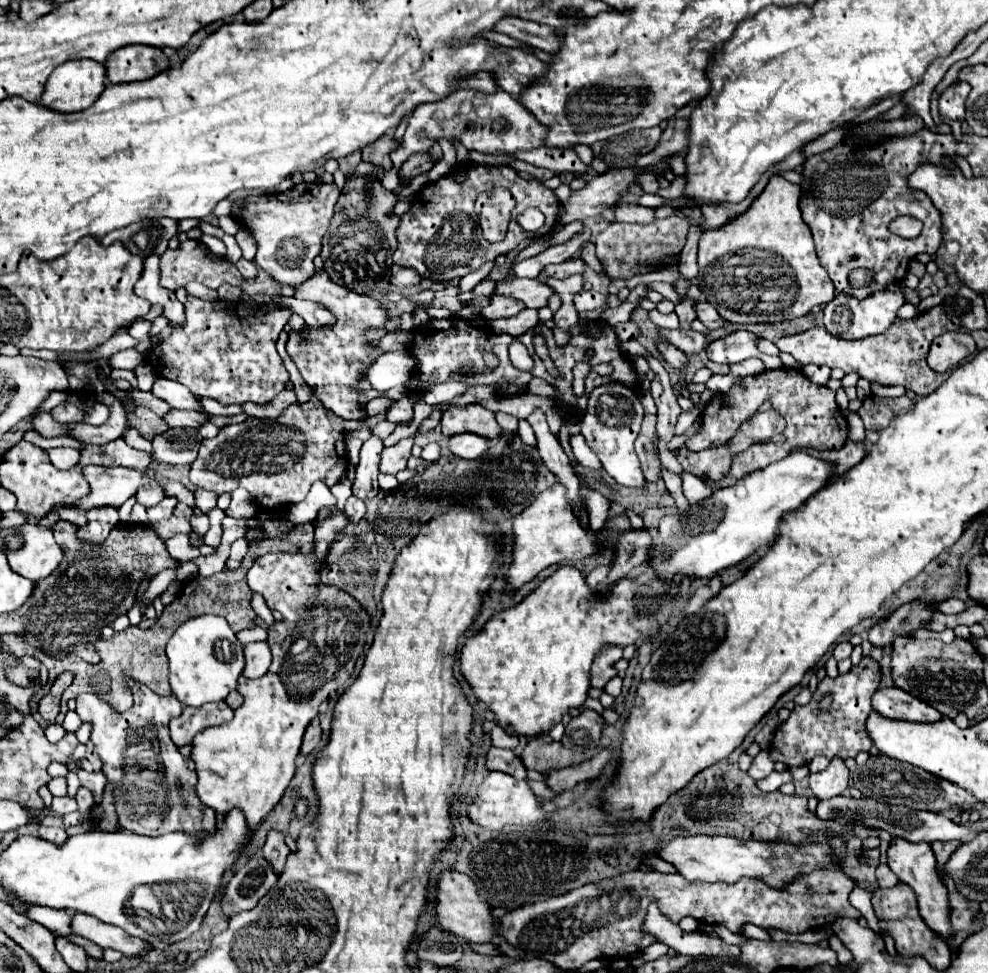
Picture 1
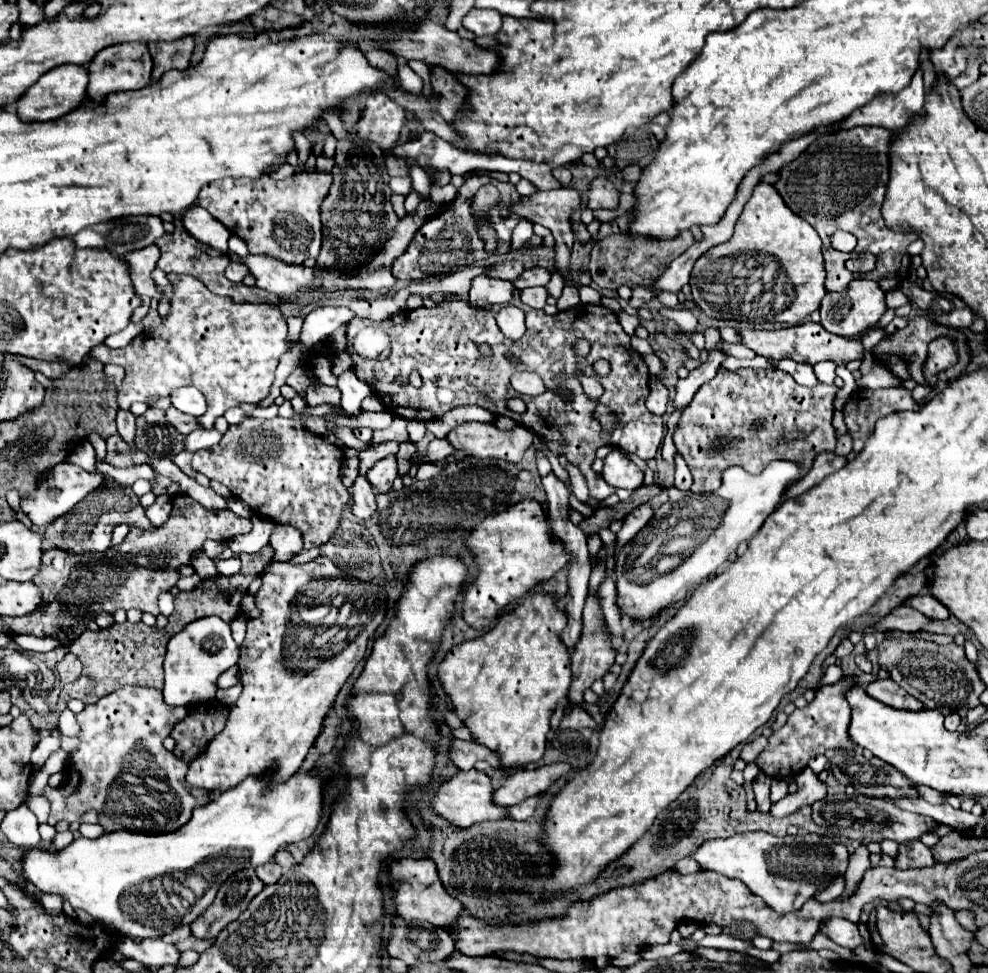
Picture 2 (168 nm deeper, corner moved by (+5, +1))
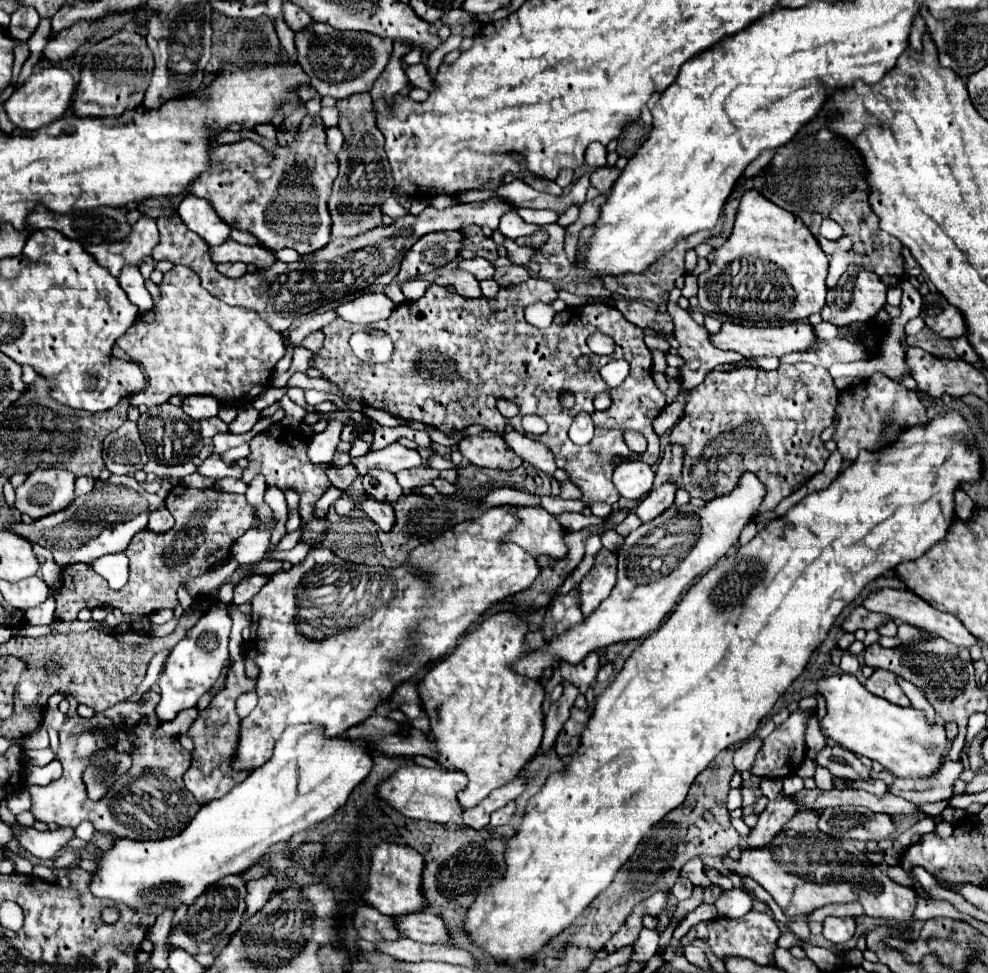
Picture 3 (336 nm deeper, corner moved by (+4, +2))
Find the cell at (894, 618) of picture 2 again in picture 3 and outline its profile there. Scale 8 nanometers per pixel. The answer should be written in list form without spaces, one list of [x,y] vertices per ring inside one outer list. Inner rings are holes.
[[[855,607],[851,611],[851,615],[843,621],[841,627],[843,627],[843,631],[849,631],[849,633],[853,633],[857,629],[869,631],[869,629],[877,629],[885,621],[891,621],[891,617],[883,615],[883,613],[871,613],[865,607]]]

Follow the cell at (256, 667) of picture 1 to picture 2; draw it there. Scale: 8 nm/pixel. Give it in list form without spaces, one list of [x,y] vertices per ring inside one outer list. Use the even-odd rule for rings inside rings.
[[[232,666],[230,670],[226,670],[226,672],[220,676],[218,686],[220,686],[220,688],[230,688],[230,686],[234,686],[234,684],[238,684],[238,682],[240,682],[240,670],[238,670],[238,666]]]

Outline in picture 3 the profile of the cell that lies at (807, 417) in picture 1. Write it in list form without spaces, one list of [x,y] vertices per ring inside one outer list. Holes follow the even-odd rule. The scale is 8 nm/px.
[[[807,363],[781,365],[775,371],[751,367],[733,369],[729,365],[715,367],[711,373],[707,373],[705,381],[699,387],[691,389],[685,403],[685,415],[669,435],[671,443],[683,445],[687,451],[681,487],[689,491],[691,497],[711,501],[717,495],[731,491],[743,471],[751,471],[767,485],[767,497],[763,499],[763,509],[759,509],[759,513],[771,511],[775,505],[779,505],[781,499],[791,495],[825,467],[829,451],[825,449],[819,435],[833,421],[837,395],[839,391],[835,389],[829,371]]]

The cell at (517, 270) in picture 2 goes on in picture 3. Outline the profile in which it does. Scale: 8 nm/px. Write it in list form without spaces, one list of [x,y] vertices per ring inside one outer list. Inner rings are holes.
[[[481,257],[467,259],[467,261],[459,261],[457,267],[463,269],[463,271],[469,271],[469,273],[471,273],[473,277],[477,277],[477,279],[491,279],[493,273],[495,273],[493,265],[491,265],[489,261],[485,261],[485,259],[481,259]]]

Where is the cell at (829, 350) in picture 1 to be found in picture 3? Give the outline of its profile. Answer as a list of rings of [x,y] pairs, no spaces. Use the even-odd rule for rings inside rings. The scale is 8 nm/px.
[[[725,321],[721,325],[721,331],[715,333],[715,335],[709,335],[709,337],[711,337],[711,343],[717,349],[737,351],[745,359],[767,357],[767,355],[783,357],[785,353],[807,351],[815,343],[815,333],[813,333],[809,323],[789,323],[789,325],[783,325],[783,327],[745,327],[745,325],[737,325],[737,323]]]

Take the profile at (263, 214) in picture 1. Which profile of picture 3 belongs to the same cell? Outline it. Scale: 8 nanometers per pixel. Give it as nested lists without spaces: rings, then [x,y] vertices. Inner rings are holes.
[[[307,115],[299,131],[295,135],[295,141],[289,147],[277,147],[273,151],[267,151],[259,143],[251,139],[241,139],[229,145],[217,145],[215,147],[215,169],[211,173],[203,173],[203,177],[197,177],[195,183],[191,183],[191,193],[197,197],[205,197],[215,207],[217,215],[233,229],[249,231],[255,235],[265,247],[269,249],[295,249],[297,253],[313,253],[319,251],[323,245],[329,243],[331,237],[331,215],[327,209],[327,197],[331,195],[331,185],[339,171],[339,159],[335,153],[331,153],[325,145],[325,125],[321,117]]]

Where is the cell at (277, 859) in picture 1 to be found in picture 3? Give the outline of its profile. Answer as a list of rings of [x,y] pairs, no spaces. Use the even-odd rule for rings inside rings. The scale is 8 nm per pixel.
[[[271,875],[249,881],[247,883],[247,897],[245,897],[245,905],[247,905],[245,915],[255,915],[259,909],[263,909],[263,905],[271,897],[271,893],[275,891],[275,885],[277,885],[277,881]]]

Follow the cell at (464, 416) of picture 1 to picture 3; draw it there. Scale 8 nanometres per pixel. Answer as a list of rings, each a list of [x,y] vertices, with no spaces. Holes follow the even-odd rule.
[[[497,433],[469,435],[459,443],[459,451],[477,467],[511,471],[523,465],[523,459]]]

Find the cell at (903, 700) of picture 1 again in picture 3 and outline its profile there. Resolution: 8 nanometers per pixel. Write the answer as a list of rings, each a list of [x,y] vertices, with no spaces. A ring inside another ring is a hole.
[[[877,669],[865,683],[865,687],[877,695],[877,697],[883,697],[887,699],[889,703],[895,703],[899,707],[909,707],[911,701],[907,699],[907,695],[901,691],[901,687],[897,685],[895,681],[895,675],[891,671],[885,671],[885,669]]]

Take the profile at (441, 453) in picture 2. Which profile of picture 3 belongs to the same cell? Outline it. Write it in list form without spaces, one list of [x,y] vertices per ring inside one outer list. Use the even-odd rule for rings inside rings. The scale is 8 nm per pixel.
[[[391,443],[379,451],[369,451],[361,457],[351,457],[359,475],[369,473],[369,469],[383,469],[389,473],[397,473],[401,469],[411,469],[423,463],[421,455],[415,449],[403,447],[401,443]]]

